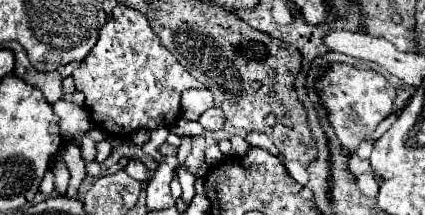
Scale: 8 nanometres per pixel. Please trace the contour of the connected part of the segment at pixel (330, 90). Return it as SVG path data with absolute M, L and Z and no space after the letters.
M331 64L315 82L315 90L319 94L321 106L327 112L327 120L331 122L343 150L347 152L347 170L351 176L357 180L365 172L373 172L369 160L359 160L357 148L363 140L369 140L377 126L393 112L395 86L375 70L359 70L349 64Z

